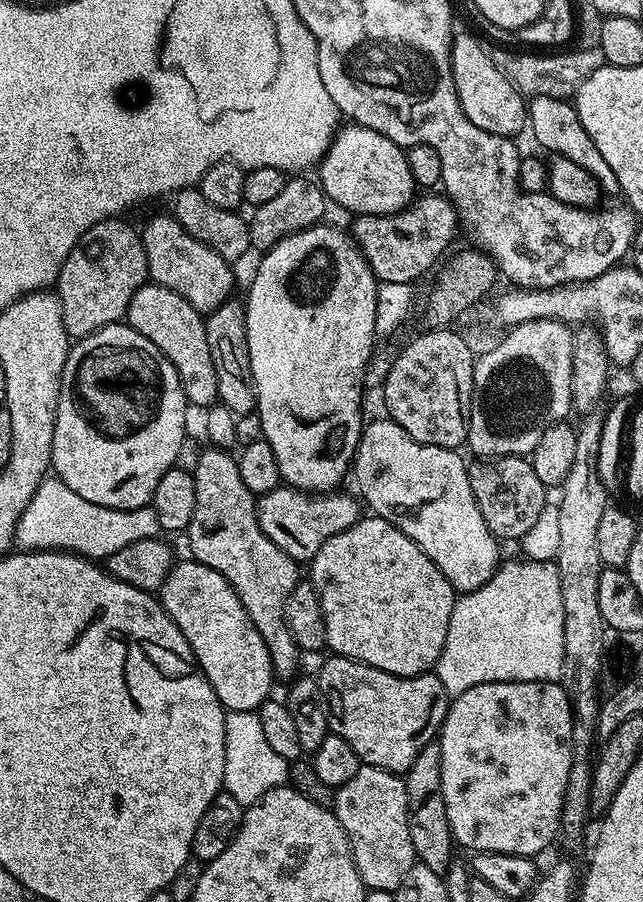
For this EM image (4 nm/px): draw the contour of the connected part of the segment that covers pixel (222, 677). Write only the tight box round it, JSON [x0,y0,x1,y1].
[158,558,274,713]

